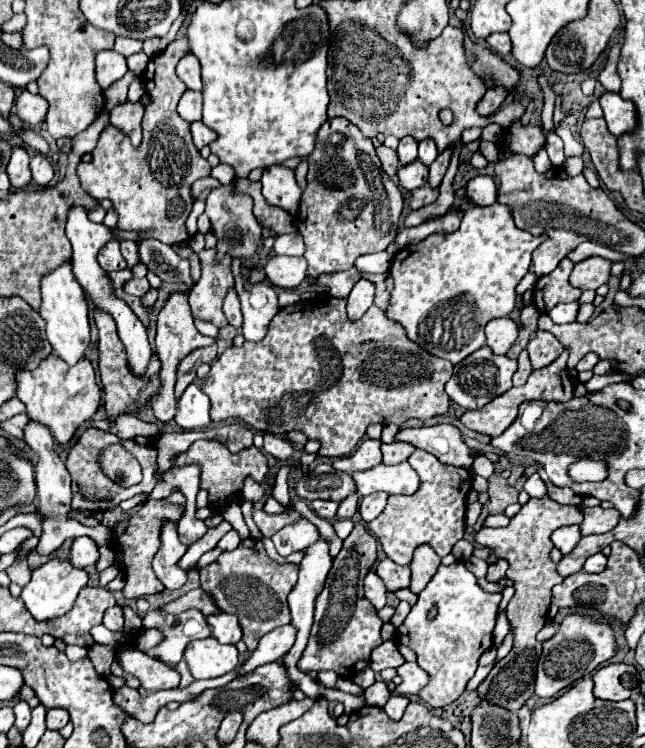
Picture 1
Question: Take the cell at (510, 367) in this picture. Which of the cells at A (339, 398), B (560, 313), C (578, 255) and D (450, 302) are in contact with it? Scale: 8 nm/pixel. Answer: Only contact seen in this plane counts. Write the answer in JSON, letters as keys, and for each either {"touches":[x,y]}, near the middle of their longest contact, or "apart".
{"A":{"touches":[445,384]},"B":"apart","C":"apart","D":{"touches":[468,355]}}

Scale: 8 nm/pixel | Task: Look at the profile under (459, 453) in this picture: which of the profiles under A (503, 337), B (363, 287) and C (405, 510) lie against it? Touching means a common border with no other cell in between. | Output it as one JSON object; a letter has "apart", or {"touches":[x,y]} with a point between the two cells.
{"A":"apart","B":"apart","C":{"touches":[440,460]}}

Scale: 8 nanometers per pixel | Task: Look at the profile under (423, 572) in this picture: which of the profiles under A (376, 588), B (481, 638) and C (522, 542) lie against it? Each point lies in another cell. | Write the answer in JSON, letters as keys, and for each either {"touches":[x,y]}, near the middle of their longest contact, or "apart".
{"A":"apart","B":{"touches":[430,580]},"C":"apart"}

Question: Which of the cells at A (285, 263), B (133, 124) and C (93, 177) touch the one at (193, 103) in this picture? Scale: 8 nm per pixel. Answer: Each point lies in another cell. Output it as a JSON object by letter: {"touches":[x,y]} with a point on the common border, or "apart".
{"A":"apart","B":"apart","C":{"touches":[176,109]}}

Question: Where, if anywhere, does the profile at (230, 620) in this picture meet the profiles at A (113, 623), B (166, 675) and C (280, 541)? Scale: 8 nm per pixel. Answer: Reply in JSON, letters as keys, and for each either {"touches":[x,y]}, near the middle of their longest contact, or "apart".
{"A":"apart","B":"apart","C":"apart"}

